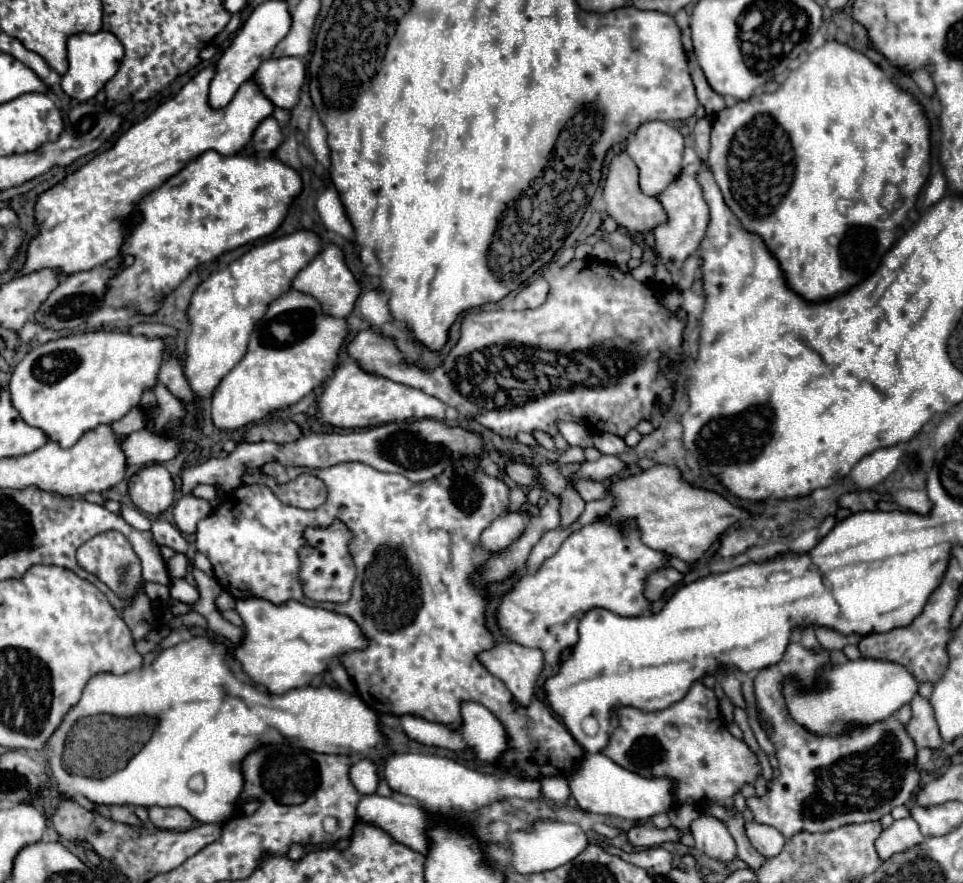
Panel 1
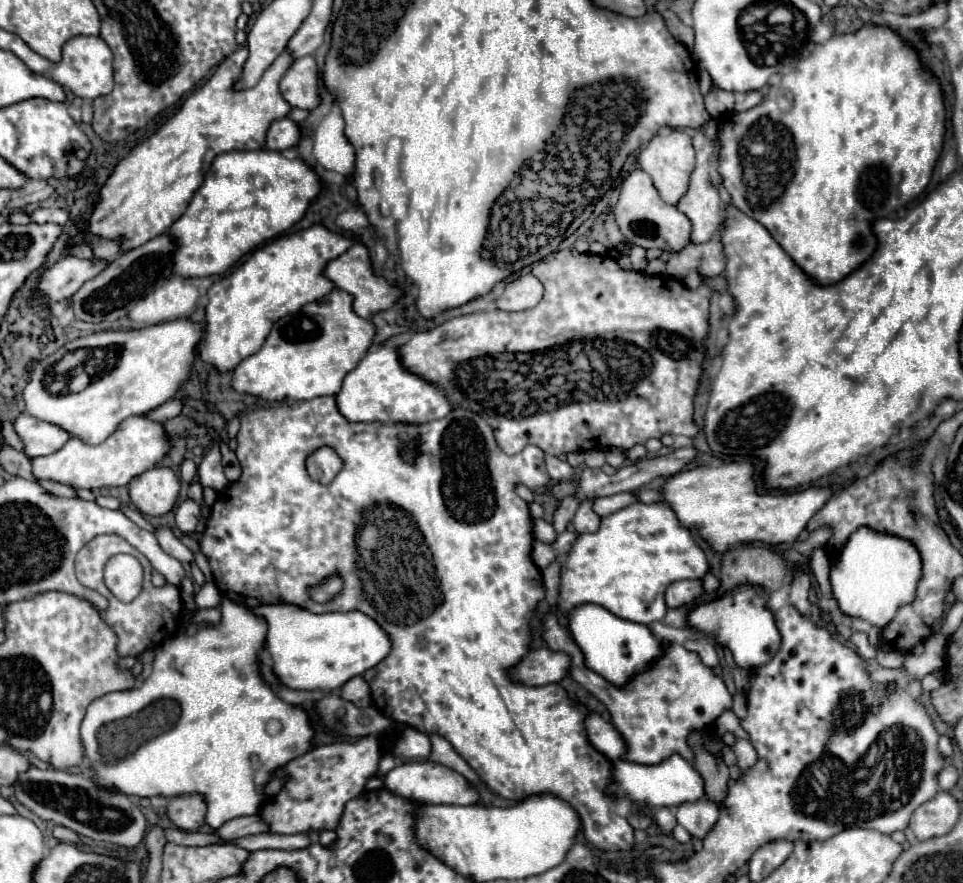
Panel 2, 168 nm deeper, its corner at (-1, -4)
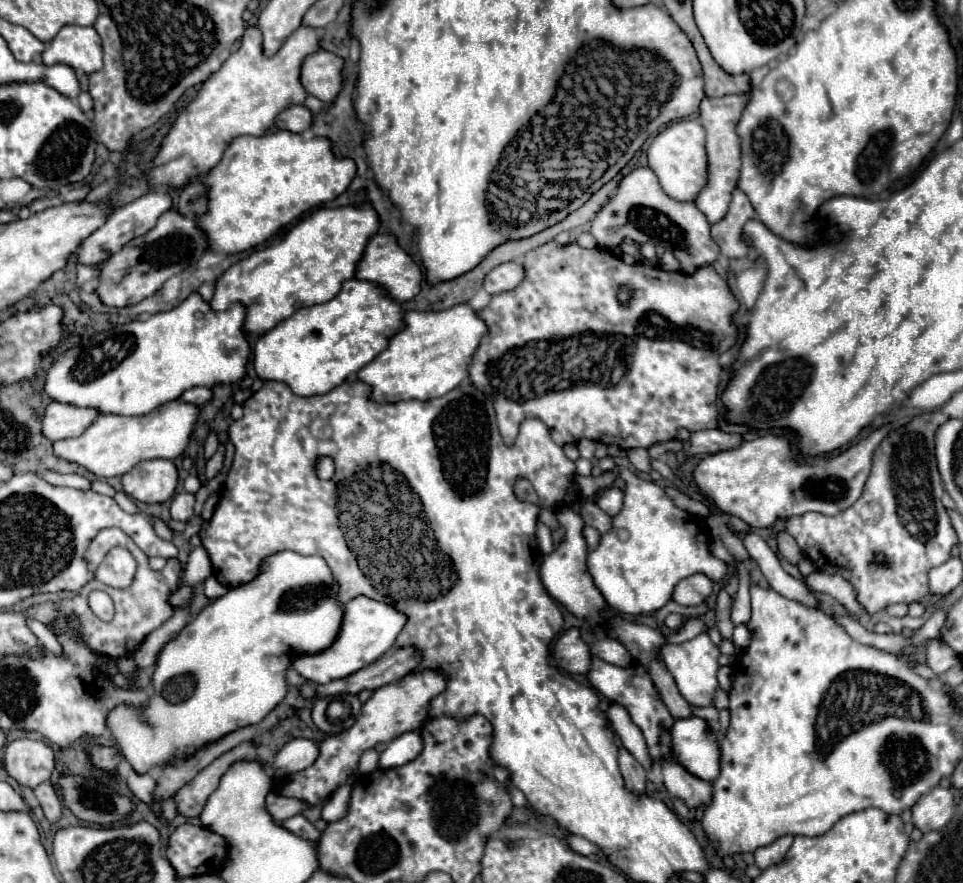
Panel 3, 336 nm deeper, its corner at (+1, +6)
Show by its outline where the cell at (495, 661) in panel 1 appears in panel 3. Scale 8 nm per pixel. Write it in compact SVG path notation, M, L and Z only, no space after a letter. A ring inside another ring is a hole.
M577 629L566 630L556 639L551 657L559 669L571 675L586 674L591 665L589 647L581 641Z

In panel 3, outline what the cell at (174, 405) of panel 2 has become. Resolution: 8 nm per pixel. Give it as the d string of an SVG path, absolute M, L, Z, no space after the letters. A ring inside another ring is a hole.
M191 387L191 389L187 389L187 391L179 397L179 401L183 401L183 403L193 403L193 405L201 405L201 403L207 403L211 397L213 397L211 389L207 389L207 387Z

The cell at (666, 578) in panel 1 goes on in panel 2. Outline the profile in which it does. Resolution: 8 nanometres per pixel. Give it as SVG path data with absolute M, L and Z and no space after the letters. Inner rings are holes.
M701 579L675 581L669 585L669 589L665 593L665 601L667 601L667 607L683 607L683 605L693 603L701 593L703 593Z

